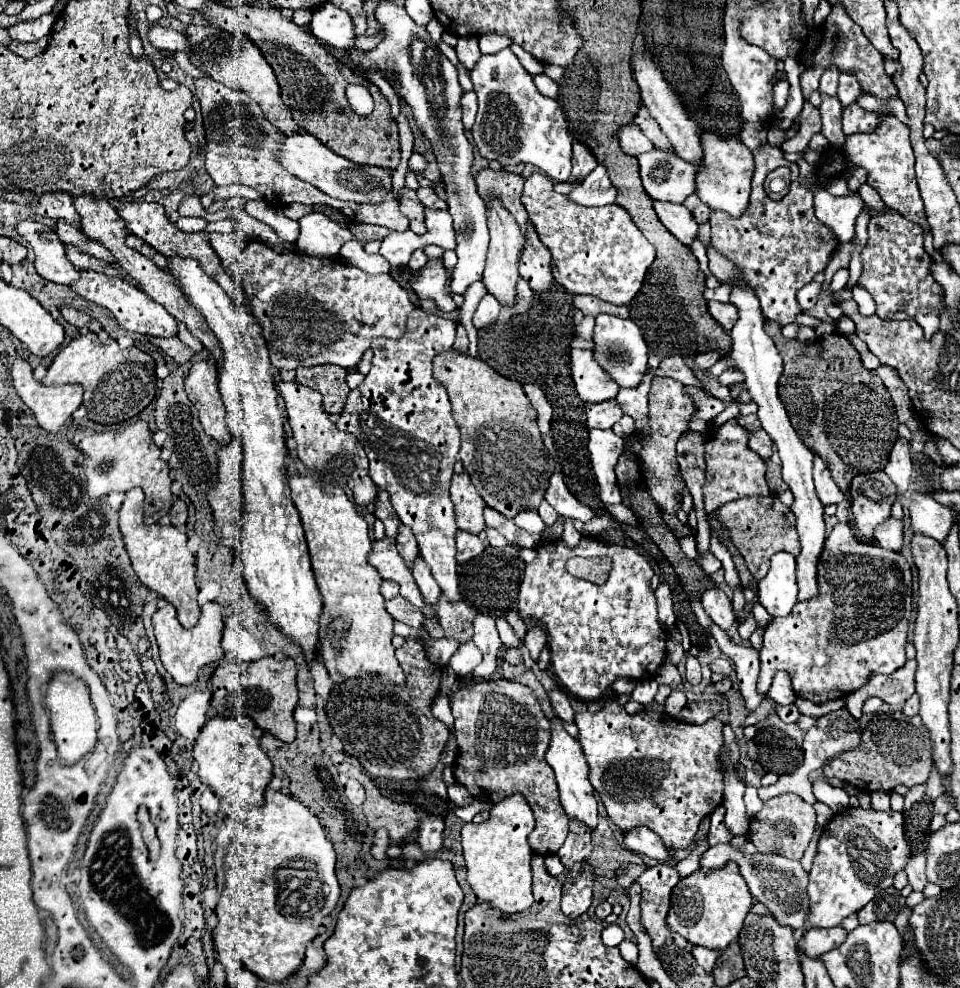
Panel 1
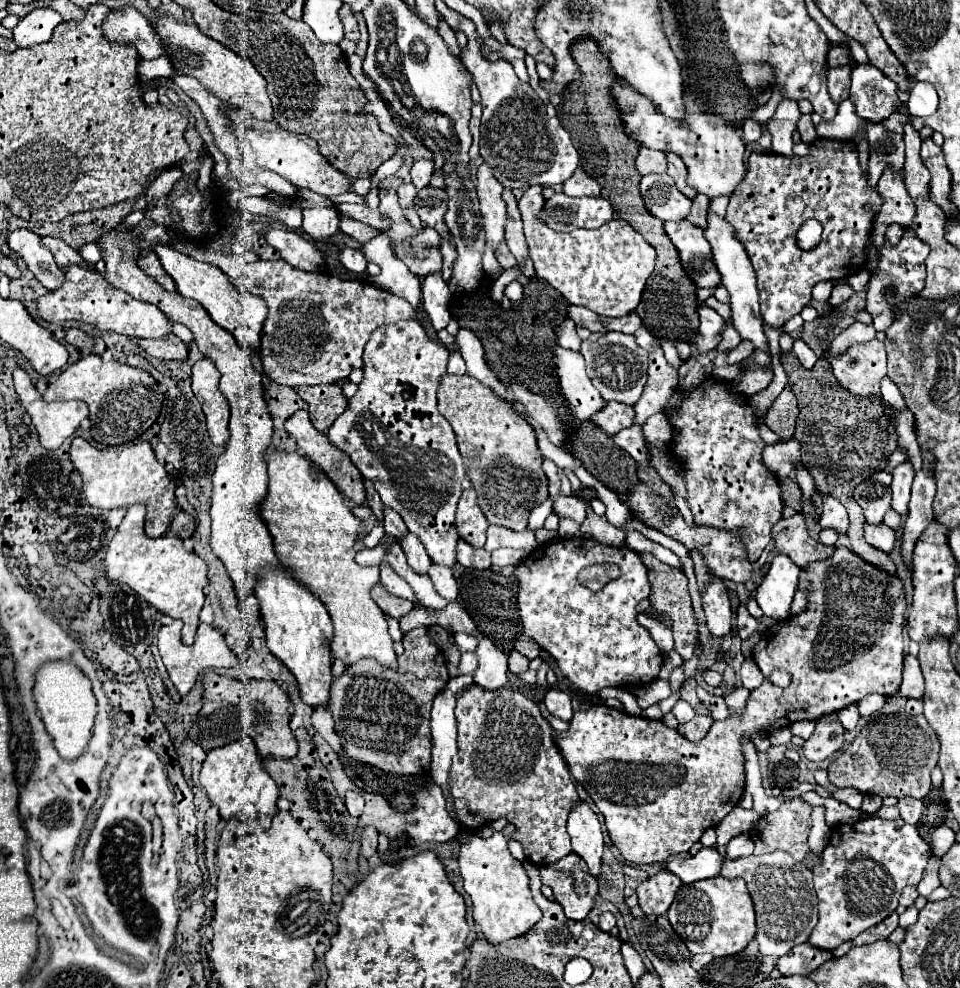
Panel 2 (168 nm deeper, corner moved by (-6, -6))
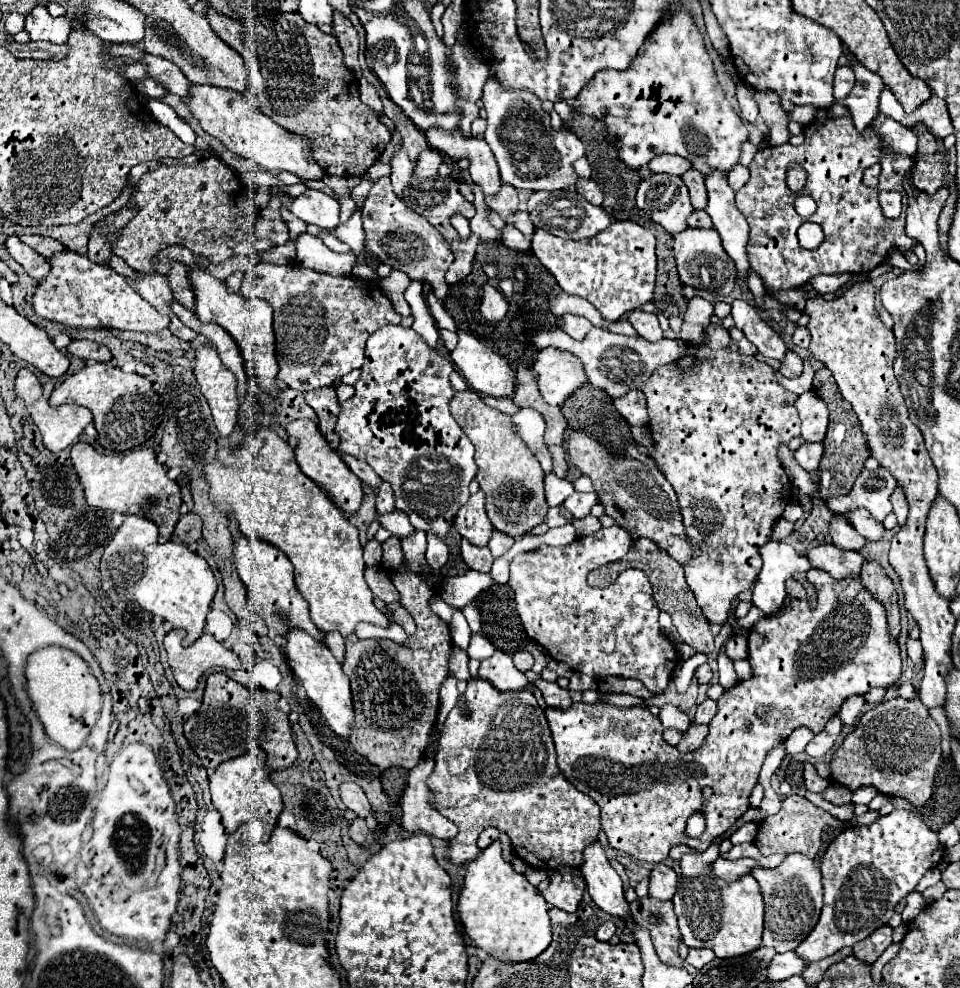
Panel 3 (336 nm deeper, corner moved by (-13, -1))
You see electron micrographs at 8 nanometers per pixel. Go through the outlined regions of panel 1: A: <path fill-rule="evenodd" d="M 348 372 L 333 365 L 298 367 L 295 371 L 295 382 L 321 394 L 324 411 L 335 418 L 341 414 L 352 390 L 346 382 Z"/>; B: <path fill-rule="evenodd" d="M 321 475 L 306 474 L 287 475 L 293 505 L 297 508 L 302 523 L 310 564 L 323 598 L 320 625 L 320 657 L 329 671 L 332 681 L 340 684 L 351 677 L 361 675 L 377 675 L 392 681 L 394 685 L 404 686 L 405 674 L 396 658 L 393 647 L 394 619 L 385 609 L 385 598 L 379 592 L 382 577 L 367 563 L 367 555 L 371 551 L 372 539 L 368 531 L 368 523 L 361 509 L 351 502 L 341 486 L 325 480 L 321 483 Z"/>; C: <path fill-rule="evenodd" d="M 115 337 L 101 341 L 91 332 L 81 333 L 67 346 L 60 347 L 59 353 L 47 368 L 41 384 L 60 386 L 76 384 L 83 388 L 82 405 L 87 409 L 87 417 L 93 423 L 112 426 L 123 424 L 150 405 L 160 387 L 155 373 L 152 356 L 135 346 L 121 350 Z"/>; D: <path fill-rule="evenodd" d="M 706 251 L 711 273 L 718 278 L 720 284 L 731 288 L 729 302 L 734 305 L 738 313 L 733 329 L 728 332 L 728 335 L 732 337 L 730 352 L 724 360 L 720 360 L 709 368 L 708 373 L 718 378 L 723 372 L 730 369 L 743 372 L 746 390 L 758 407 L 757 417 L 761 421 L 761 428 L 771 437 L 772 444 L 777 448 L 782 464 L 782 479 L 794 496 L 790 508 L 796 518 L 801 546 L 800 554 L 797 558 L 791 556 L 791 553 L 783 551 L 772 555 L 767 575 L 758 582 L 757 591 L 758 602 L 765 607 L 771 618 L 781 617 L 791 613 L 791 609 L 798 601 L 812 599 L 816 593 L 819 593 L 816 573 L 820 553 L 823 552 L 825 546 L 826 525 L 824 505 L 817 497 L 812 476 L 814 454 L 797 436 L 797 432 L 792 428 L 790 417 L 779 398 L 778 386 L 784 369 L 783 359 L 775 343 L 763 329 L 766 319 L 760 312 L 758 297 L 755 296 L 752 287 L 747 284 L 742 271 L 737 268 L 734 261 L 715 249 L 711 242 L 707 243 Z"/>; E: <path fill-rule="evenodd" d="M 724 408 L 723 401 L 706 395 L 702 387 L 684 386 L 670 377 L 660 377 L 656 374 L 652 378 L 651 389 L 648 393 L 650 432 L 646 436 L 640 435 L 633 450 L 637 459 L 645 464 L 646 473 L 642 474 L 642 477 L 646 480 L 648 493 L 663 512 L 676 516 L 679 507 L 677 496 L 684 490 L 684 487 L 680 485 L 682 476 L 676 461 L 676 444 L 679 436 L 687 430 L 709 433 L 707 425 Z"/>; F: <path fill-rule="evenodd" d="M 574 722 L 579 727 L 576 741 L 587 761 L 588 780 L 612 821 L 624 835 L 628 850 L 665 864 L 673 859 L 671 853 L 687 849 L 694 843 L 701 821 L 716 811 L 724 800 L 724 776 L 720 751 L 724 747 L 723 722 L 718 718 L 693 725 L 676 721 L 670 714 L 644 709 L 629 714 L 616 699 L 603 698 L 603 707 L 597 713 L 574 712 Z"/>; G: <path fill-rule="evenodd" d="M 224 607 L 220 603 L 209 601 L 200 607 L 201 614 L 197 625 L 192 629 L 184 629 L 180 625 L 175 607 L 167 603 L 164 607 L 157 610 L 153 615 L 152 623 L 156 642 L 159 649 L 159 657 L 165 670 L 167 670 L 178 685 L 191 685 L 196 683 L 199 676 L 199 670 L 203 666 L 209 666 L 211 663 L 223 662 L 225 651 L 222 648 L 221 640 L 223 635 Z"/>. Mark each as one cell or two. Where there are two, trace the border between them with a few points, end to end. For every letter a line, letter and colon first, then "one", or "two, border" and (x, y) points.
A: one
B: one
C: one
D: two, border (796, 558), (795, 584), (797, 586), (798, 600)
E: two, border (684, 386), (683, 391), (691, 399), (694, 408), (689, 419), (690, 429)
F: two, border (625, 836), (634, 828), (646, 827), (672, 851)
G: one

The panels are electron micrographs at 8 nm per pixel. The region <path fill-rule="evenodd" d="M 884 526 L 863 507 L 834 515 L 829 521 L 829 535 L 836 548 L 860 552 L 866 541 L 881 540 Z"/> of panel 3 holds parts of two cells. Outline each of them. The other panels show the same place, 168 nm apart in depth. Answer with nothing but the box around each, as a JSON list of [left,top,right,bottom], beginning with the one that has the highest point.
[[839,507,885,541],[829,515,866,552]]

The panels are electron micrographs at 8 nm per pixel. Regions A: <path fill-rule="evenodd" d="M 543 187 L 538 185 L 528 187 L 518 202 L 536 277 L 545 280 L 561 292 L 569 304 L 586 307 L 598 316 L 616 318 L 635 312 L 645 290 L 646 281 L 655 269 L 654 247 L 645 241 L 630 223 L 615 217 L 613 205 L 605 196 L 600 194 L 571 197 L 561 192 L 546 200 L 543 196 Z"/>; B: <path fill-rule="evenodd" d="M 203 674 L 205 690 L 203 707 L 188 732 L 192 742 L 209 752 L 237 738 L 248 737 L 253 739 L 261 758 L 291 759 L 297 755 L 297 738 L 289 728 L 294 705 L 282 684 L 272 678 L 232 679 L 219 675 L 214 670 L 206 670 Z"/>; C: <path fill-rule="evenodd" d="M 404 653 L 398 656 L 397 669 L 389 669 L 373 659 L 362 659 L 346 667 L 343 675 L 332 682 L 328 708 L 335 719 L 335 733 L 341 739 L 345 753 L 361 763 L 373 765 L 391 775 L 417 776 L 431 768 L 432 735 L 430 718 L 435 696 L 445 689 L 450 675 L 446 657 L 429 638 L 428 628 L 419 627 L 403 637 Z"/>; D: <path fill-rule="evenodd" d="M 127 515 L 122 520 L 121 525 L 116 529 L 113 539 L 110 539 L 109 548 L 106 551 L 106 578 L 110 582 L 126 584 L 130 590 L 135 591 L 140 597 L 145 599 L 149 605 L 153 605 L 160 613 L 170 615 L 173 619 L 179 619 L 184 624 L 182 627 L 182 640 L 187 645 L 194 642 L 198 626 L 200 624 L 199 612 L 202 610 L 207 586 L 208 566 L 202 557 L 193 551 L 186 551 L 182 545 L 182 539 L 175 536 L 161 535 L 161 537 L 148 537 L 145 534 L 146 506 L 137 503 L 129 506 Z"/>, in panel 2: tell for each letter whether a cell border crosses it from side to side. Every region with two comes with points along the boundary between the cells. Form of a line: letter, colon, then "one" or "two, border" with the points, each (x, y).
A: two, border (546, 200), (539, 217), (555, 230), (595, 228), (614, 218)
B: one
C: one
D: one

